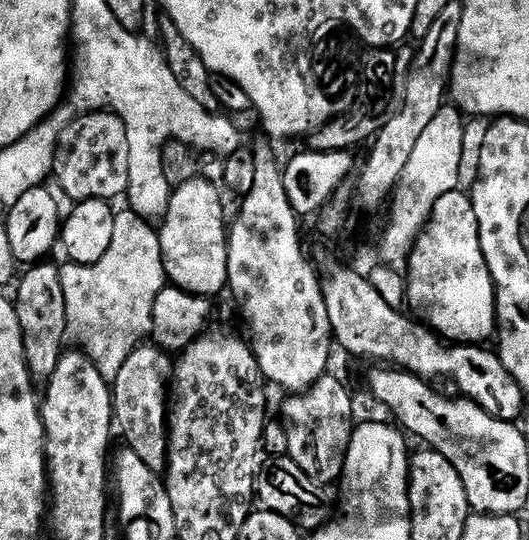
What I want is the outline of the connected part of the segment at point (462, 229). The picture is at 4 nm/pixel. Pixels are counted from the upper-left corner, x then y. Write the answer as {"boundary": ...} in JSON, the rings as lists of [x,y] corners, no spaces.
{"boundary":[[[455,191],[438,200],[426,228],[410,250],[409,265],[408,305],[439,337],[460,345],[482,345],[495,336],[494,280],[480,247],[480,231],[469,192]]]}

